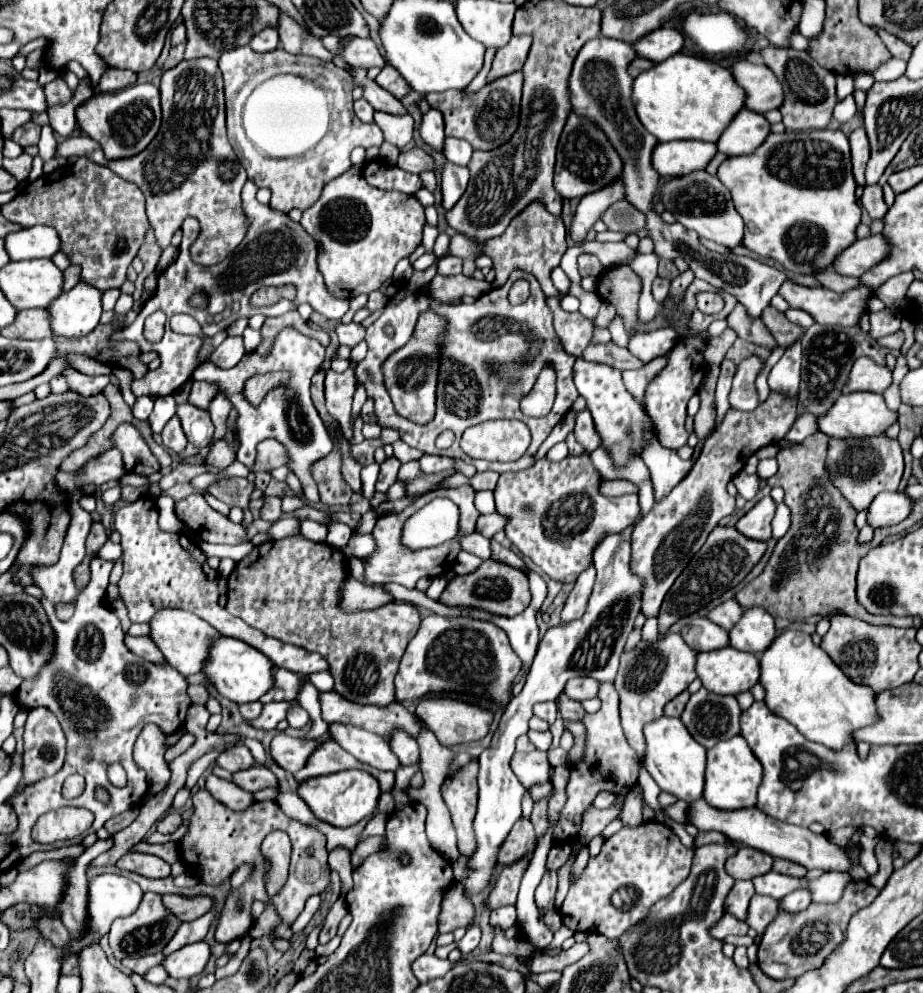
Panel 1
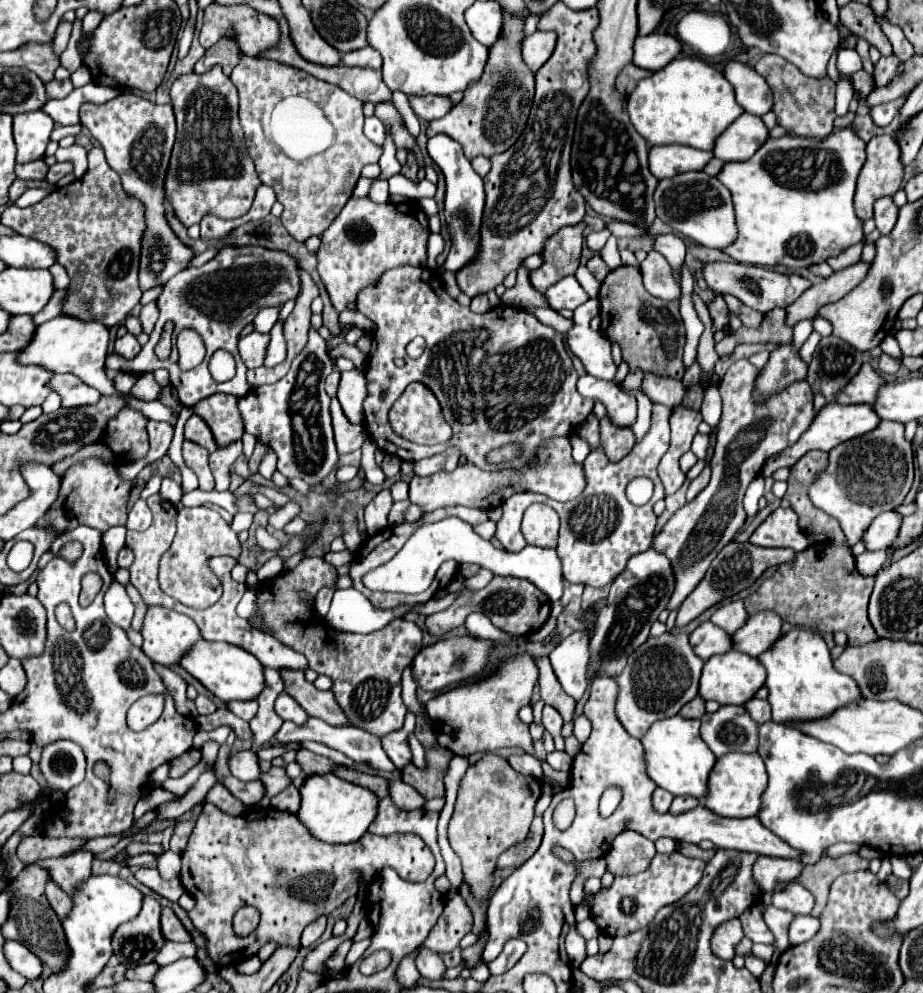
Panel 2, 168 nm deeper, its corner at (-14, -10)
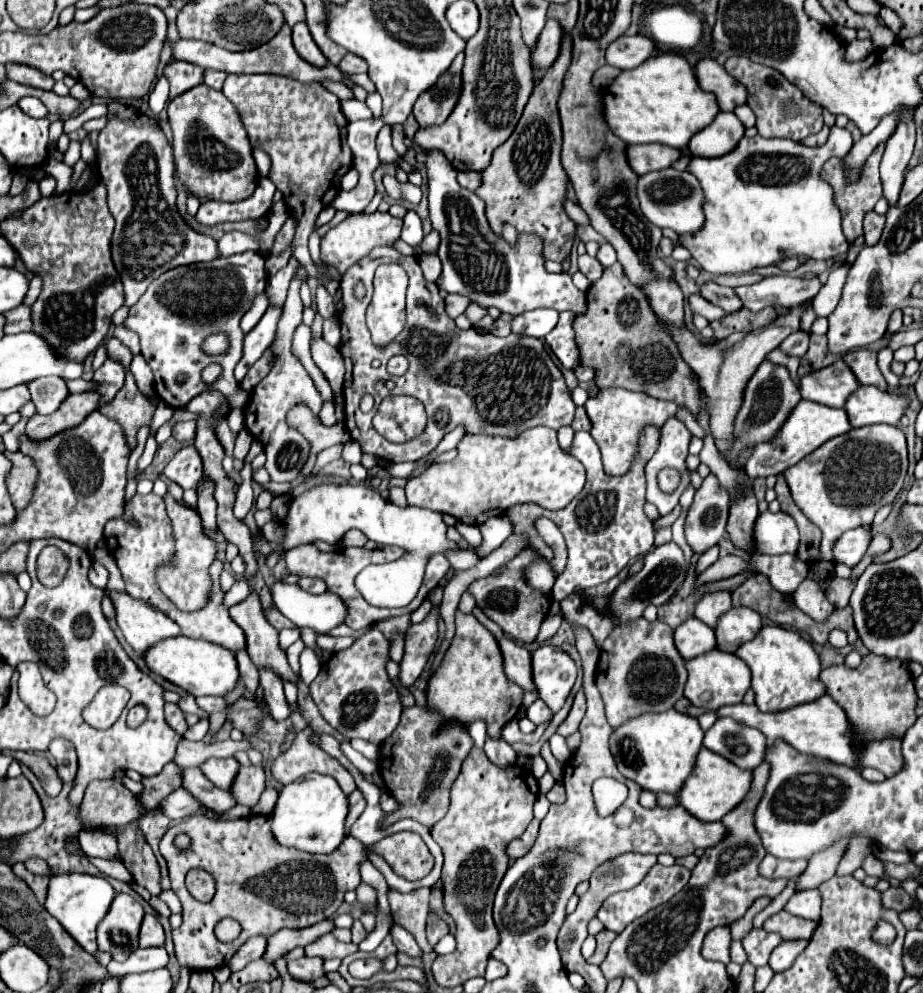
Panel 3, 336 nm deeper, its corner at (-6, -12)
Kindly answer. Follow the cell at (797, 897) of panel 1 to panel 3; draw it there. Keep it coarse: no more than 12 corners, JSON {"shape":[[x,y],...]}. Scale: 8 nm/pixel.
{"shape":[[806,938],[782,940],[770,956],[770,968],[782,972],[808,946]]}

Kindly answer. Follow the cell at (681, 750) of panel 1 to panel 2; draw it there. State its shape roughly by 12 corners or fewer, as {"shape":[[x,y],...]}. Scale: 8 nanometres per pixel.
{"shape":[[672,716],[642,738],[646,774],[704,800],[716,756],[700,720]]}

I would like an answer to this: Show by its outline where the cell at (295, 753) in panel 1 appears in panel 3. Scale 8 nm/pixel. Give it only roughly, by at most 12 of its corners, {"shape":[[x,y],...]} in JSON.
{"shape":[[240,766],[232,786],[238,804],[256,806],[266,774],[260,766]]}

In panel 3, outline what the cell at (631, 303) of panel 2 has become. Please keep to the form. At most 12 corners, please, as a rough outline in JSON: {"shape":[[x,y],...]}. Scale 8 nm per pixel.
{"shape":[[620,262],[590,286],[582,366],[698,414],[674,338]]}

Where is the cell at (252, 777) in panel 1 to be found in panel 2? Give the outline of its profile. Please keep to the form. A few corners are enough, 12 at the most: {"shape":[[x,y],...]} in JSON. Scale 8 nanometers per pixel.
{"shape":[[234,776],[218,780],[244,806],[264,796],[260,780],[240,782]]}

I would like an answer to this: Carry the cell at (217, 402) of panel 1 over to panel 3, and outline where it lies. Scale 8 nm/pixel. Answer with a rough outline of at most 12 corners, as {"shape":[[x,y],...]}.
{"shape":[[208,478],[202,482],[198,496],[198,512],[202,526],[212,530],[216,526],[216,500]]}

